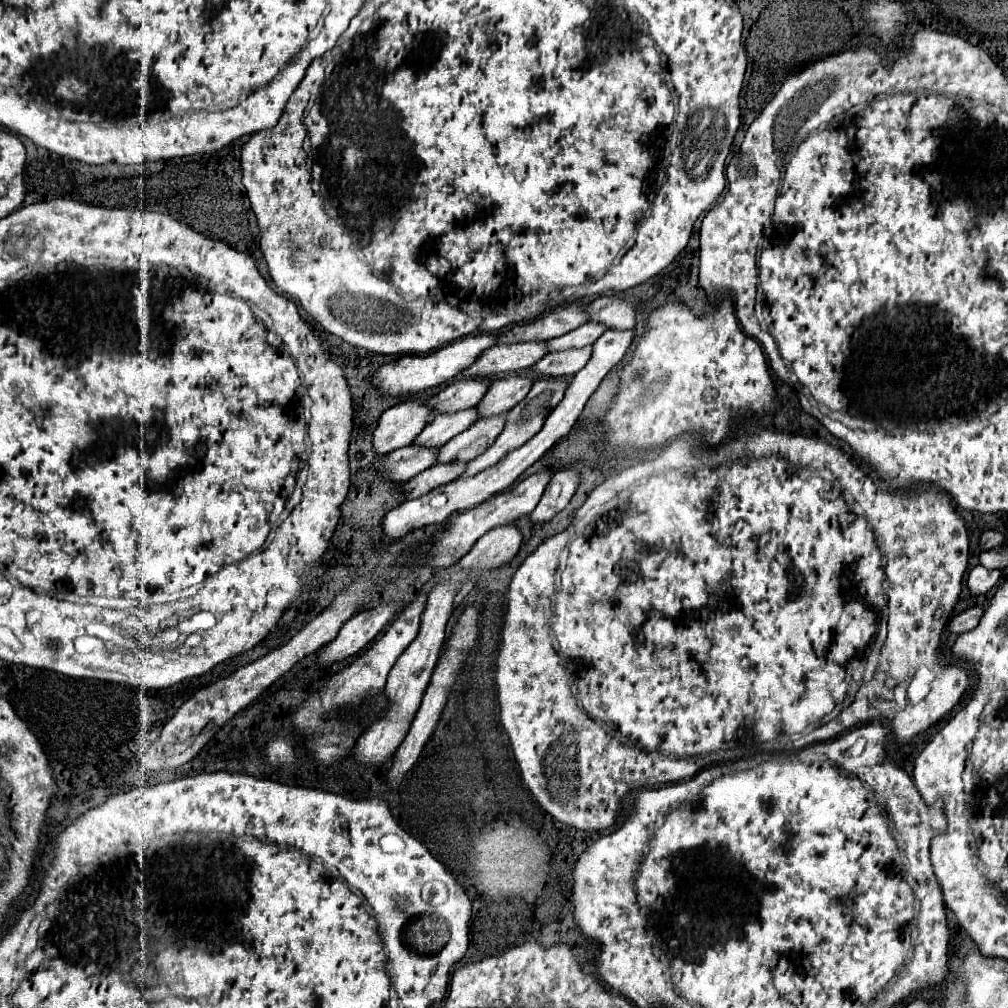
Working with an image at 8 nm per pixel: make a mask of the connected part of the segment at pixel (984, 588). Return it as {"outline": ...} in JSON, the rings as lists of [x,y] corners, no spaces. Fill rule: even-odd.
{"outline":[[[978,564],[968,574],[968,588],[970,588],[970,592],[974,596],[986,594],[988,590],[992,590],[996,586],[996,582],[1000,580],[1000,576],[1002,576],[1000,570],[988,570],[988,568],[984,568],[984,566]]]}

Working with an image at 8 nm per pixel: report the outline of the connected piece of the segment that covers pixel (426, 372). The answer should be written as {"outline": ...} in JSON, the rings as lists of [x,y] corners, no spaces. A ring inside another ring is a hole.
{"outline":[[[476,334],[476,336],[466,336],[462,340],[456,340],[432,354],[424,354],[424,356],[404,356],[396,362],[390,362],[390,364],[384,364],[378,374],[374,376],[374,384],[386,392],[386,394],[392,394],[392,396],[400,396],[400,394],[408,394],[408,392],[422,392],[422,390],[428,390],[432,386],[438,386],[438,384],[444,384],[444,382],[450,382],[454,376],[458,376],[460,372],[464,372],[468,366],[472,366],[478,356],[496,346],[500,340],[498,340],[498,334]]]}

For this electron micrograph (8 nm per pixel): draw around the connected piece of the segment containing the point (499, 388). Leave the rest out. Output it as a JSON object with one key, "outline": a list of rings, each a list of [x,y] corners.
{"outline":[[[508,374],[504,378],[494,380],[484,400],[476,406],[480,408],[480,418],[496,416],[500,412],[512,410],[518,402],[526,398],[532,384],[534,384],[532,376],[526,376],[526,374]]]}

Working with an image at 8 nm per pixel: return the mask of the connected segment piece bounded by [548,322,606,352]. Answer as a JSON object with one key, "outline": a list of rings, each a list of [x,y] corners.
{"outline":[[[586,322],[564,336],[548,340],[548,352],[552,352],[552,350],[556,352],[556,350],[564,350],[564,348],[582,348],[582,346],[594,344],[598,340],[598,336],[602,336],[604,332],[606,332],[604,324]]]}

